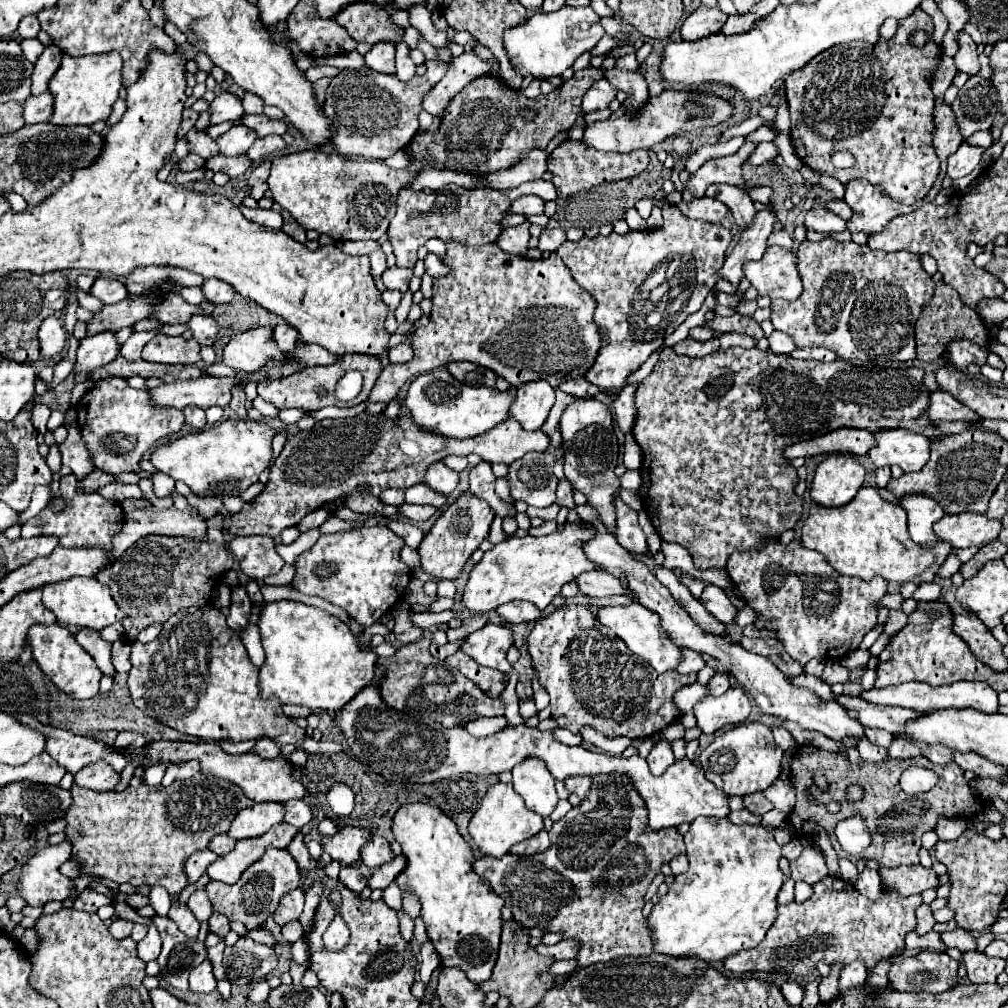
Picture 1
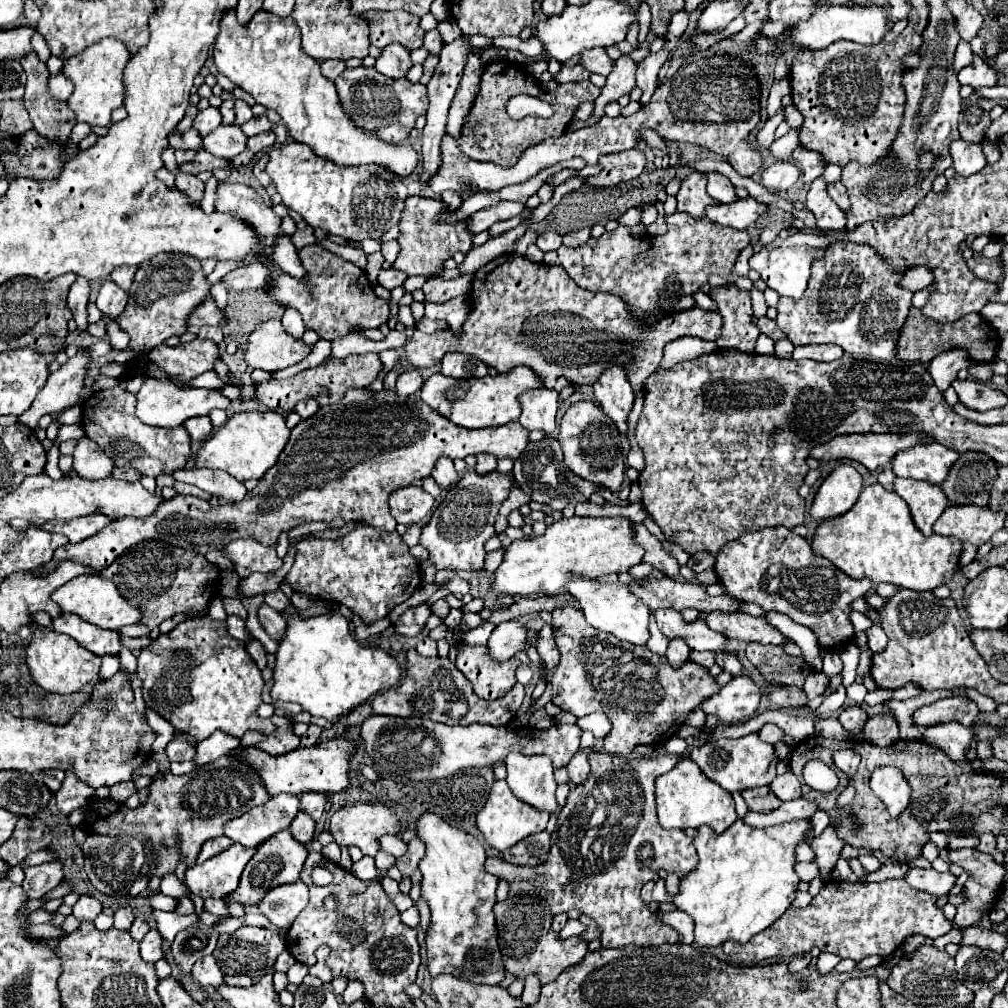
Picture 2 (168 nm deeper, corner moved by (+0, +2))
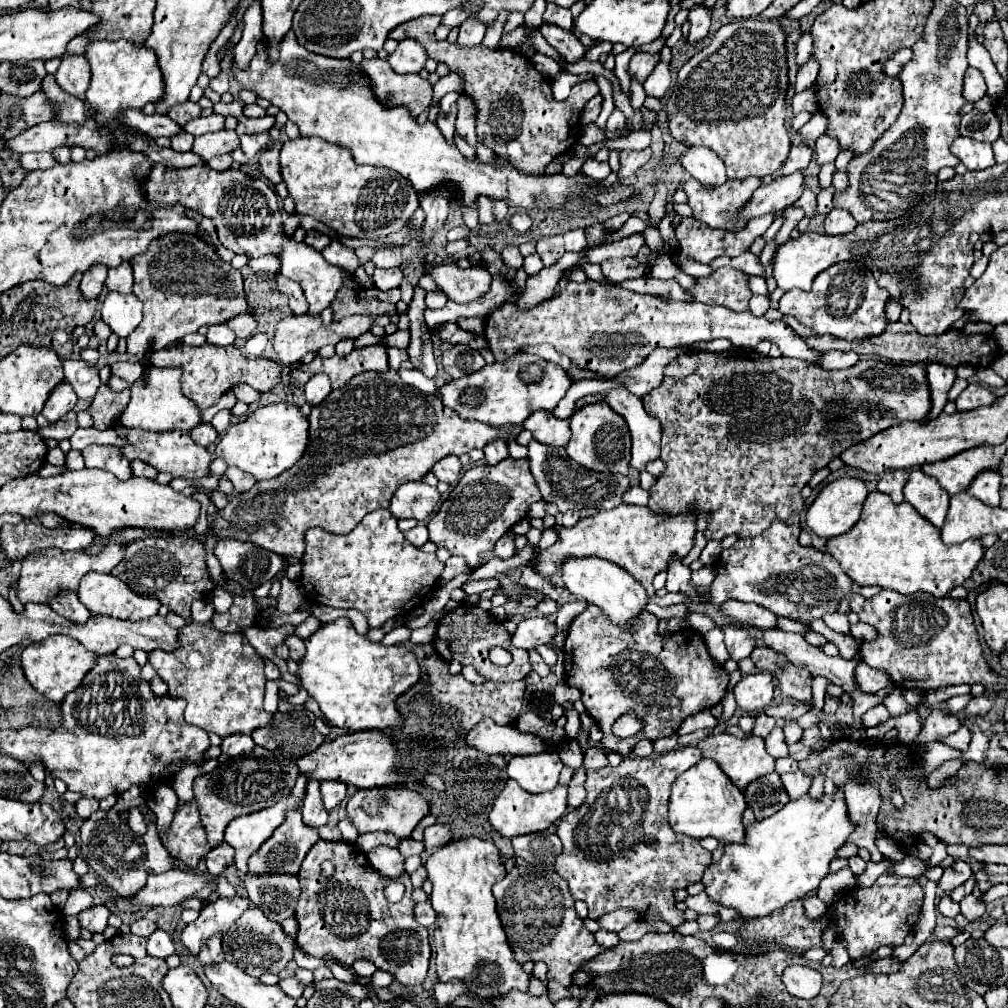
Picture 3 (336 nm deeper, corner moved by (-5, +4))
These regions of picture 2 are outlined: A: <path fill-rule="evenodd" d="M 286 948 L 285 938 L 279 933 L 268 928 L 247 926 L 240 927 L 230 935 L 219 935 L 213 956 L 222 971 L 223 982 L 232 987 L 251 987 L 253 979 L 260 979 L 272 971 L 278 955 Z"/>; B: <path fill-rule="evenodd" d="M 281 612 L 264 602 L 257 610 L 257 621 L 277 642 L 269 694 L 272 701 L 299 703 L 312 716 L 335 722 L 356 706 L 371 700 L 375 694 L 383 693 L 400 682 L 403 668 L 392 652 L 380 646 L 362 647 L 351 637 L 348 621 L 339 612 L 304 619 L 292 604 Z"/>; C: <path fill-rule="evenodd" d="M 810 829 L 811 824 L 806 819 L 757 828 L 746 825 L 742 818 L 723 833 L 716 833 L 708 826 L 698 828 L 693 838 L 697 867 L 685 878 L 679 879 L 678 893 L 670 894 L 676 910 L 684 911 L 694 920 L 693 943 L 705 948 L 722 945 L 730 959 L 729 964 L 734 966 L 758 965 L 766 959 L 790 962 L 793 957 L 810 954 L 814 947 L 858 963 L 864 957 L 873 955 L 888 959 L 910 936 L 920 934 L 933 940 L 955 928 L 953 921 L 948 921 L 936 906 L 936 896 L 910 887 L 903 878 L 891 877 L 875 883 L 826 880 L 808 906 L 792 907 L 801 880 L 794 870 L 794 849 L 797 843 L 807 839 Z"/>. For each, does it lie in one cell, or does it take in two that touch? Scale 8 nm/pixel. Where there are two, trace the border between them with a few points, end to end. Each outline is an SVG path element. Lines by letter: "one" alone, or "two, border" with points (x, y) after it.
A: two, border (223, 976), (225, 974), (247, 974), (252, 979)
B: two, border (281, 613), (285, 628), (277, 642)
C: two, border (791, 906), (747, 942), (727, 940), (722, 945)

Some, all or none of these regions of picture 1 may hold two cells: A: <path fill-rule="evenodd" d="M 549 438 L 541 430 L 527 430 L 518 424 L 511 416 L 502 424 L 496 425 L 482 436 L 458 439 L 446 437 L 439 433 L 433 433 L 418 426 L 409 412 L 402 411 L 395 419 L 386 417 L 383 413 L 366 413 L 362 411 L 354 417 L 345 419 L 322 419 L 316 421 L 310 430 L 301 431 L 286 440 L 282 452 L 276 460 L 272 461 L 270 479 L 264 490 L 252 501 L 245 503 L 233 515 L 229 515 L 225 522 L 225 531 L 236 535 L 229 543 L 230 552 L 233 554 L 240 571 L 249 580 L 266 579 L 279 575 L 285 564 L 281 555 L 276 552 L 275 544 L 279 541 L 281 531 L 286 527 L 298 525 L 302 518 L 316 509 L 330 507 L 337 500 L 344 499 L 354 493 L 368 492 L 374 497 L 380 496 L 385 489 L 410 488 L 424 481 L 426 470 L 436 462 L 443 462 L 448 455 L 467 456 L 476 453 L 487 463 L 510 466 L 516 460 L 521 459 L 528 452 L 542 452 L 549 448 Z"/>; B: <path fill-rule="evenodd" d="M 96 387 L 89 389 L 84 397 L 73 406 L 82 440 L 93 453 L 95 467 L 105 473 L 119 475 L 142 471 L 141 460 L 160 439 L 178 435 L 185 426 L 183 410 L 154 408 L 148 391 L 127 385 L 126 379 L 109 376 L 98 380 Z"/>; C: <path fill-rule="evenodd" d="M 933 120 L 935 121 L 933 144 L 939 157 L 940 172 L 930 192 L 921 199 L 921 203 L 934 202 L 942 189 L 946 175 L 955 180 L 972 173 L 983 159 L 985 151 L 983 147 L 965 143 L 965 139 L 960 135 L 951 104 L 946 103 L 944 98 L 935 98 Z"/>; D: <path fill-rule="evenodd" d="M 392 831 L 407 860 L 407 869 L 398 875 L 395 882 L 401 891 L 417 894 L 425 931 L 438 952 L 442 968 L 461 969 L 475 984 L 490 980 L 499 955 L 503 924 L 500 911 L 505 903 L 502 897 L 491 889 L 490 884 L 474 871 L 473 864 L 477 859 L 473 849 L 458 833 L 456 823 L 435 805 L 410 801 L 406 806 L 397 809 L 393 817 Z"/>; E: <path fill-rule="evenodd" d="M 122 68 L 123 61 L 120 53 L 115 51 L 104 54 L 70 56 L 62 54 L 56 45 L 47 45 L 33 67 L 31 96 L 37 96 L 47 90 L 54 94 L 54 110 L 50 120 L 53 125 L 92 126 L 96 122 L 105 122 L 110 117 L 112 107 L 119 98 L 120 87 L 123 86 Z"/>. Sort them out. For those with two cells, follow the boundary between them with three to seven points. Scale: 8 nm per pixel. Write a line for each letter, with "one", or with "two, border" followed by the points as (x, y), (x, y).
A: two, border (236, 536), (266, 534), (276, 540)
B: one
C: two, border (964, 142), (946, 160), (947, 174)
D: one
E: two, border (63, 54), (59, 66), (49, 80), (49, 89)

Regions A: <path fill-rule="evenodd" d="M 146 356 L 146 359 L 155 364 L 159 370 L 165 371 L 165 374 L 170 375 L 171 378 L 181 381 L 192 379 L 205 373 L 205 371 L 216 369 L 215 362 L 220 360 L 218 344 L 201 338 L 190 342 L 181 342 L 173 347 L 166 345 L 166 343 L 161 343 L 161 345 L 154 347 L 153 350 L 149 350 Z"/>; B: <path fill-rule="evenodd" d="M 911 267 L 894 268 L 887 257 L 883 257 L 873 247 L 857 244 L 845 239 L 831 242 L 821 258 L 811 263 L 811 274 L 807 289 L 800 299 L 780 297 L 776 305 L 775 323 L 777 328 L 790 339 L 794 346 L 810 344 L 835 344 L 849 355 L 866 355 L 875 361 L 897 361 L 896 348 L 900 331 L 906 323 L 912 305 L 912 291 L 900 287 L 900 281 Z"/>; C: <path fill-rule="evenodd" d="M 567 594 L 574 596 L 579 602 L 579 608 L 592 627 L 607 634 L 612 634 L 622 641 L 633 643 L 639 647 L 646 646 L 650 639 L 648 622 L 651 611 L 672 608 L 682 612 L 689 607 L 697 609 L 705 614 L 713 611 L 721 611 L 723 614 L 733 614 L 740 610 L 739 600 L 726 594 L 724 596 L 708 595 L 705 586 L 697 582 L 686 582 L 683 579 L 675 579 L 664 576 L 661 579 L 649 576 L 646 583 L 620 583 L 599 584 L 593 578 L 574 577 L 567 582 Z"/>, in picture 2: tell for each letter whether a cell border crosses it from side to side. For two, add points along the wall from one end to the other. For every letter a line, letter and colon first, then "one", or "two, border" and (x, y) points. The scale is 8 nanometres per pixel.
A: one
B: one
C: two, border (627, 585), (628, 589), (651, 610)

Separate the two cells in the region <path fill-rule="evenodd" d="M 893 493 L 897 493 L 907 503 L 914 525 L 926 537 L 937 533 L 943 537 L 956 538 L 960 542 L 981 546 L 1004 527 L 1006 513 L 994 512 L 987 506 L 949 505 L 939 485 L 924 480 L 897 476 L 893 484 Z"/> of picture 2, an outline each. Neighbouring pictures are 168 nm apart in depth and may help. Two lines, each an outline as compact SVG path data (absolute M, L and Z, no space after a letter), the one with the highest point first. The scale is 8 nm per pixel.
M897 476L893 493L897 493L907 503L918 531L926 537L931 537L934 522L944 513L946 507L949 507L946 495L939 485Z
M949 505L934 522L933 533L981 546L1004 527L1005 517L987 506Z

